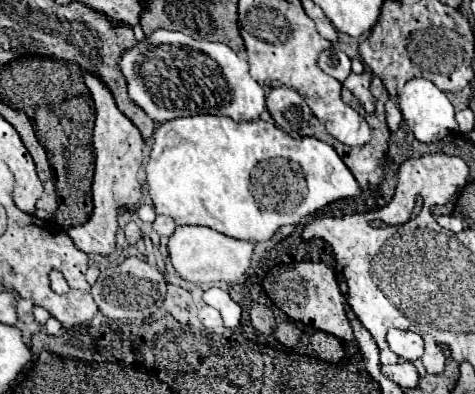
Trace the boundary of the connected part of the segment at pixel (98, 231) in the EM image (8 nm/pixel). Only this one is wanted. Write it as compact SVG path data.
M84 72L84 82L96 104L96 124L94 124L94 152L96 170L92 180L92 202L94 210L86 224L68 228L66 234L72 238L74 246L86 254L112 256L116 252L116 232L118 232L118 210L138 206L142 192L138 172L144 160L144 138L140 130L118 110L112 92L102 82L100 76Z

